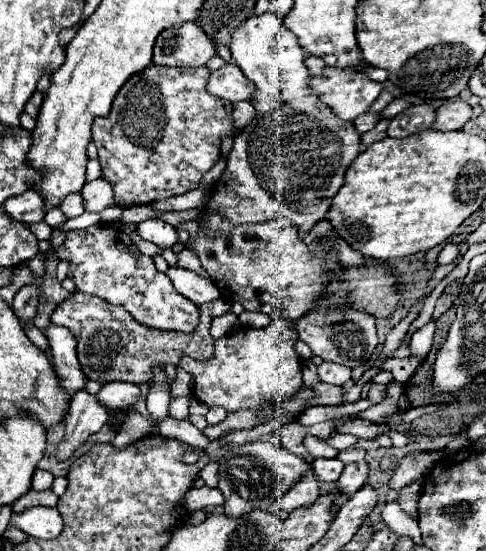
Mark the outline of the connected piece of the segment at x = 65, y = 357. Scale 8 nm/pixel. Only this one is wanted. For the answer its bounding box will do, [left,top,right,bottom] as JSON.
[45,322,87,398]

